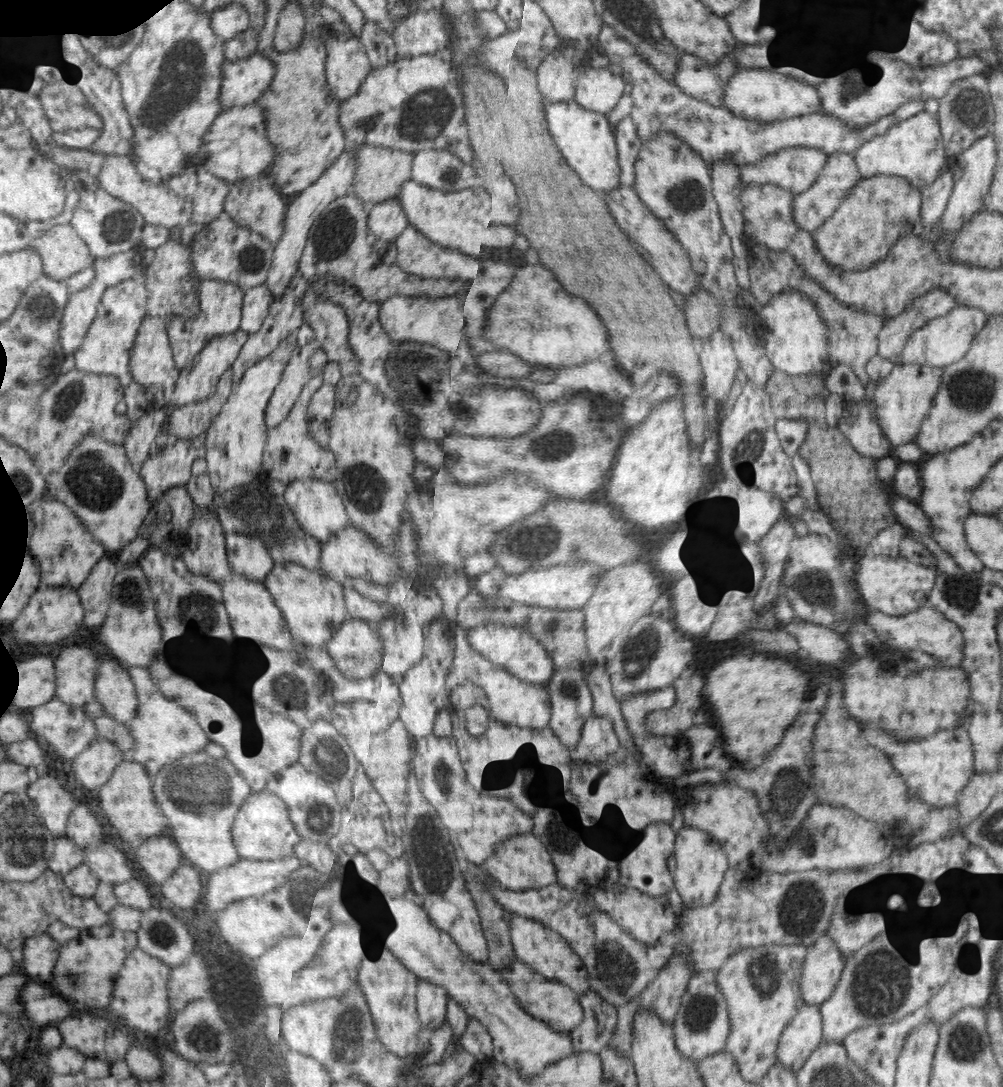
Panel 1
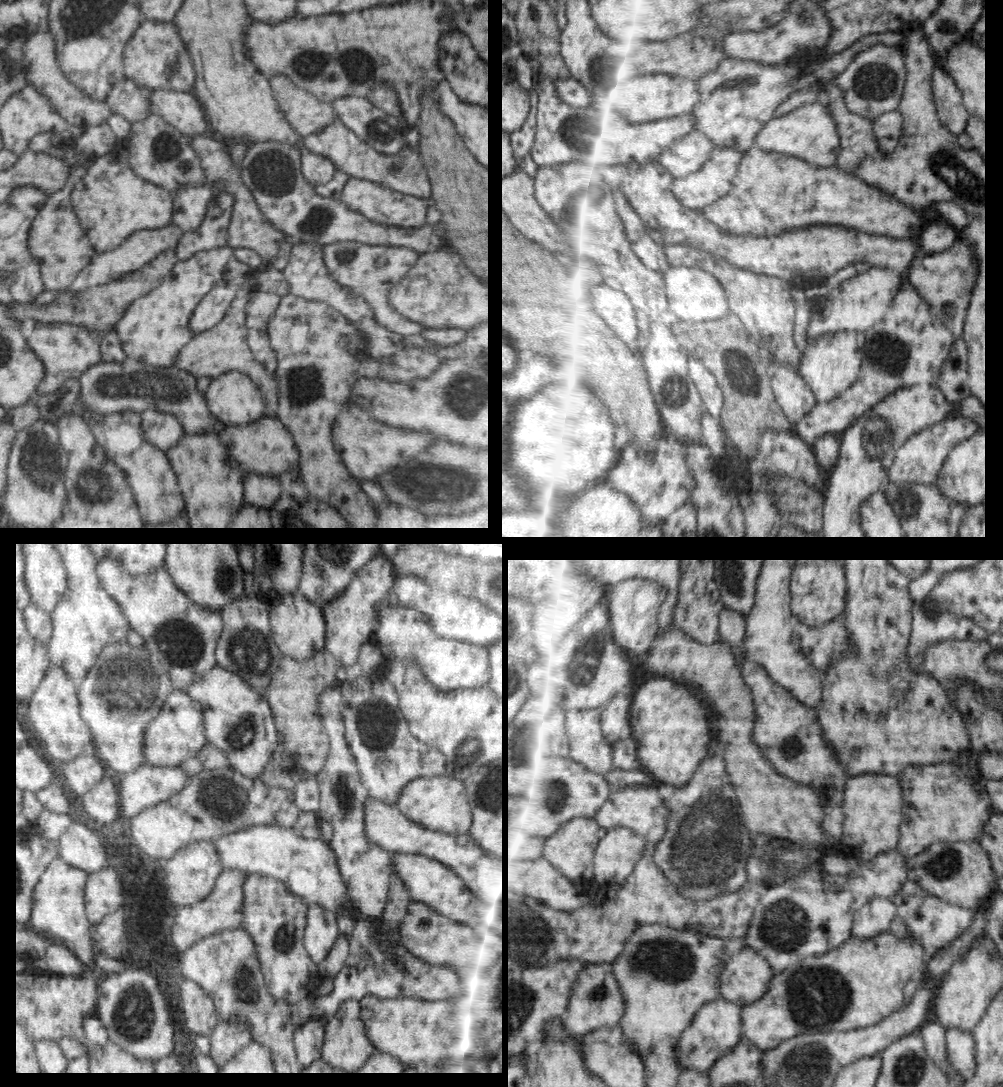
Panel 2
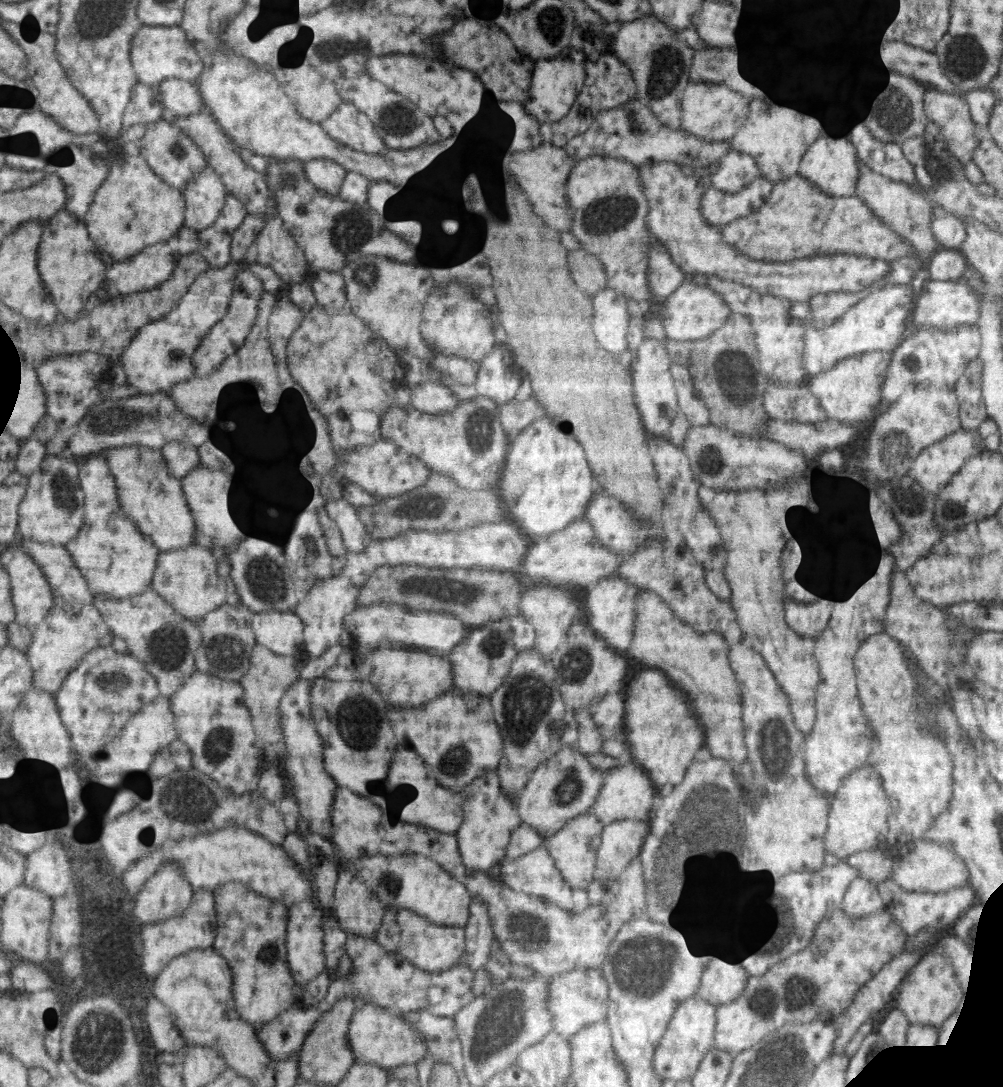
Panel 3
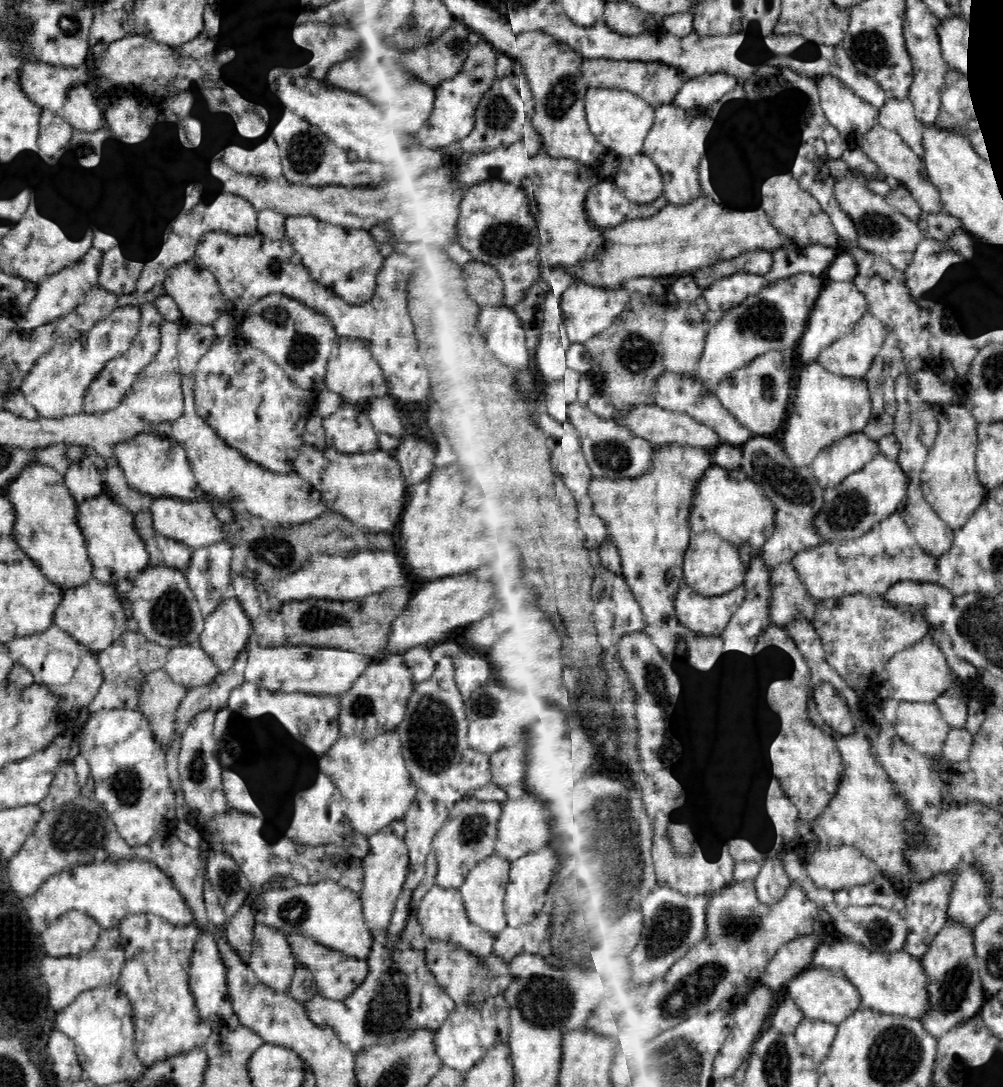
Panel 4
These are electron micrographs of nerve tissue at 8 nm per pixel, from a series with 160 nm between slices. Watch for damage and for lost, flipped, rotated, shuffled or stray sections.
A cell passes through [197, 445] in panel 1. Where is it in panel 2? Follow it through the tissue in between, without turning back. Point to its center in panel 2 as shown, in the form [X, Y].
[67, 348]

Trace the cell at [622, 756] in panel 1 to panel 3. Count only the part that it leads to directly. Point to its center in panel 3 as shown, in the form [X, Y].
[528, 706]

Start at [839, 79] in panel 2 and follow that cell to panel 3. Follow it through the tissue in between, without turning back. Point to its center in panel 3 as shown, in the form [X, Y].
[891, 105]

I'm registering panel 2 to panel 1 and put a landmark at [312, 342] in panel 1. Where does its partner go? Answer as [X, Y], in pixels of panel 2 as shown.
[259, 260]

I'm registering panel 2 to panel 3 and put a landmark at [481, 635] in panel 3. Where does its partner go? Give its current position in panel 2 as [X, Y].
[497, 636]

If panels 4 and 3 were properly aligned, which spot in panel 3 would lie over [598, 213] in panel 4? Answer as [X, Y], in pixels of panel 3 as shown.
[693, 216]

